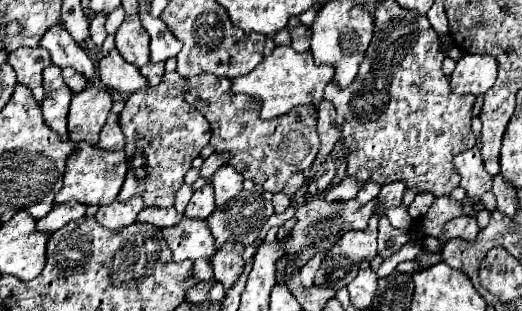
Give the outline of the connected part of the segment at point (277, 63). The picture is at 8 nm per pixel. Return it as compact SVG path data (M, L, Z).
M276 46L274 52L266 56L258 68L254 68L246 76L232 80L232 92L256 96L262 102L260 118L268 120L282 116L296 106L322 100L324 88L332 80L332 76L334 76L334 68L330 64L320 64L320 66L314 64L310 50L294 52L290 46Z

